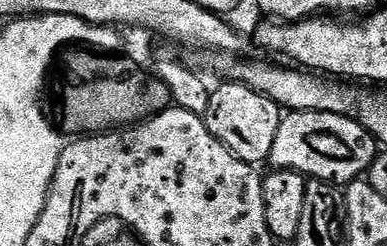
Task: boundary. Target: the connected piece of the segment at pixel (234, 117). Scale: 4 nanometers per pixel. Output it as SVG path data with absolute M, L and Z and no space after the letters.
M225 81L222 84L222 87L214 86L210 90L207 113L203 116L207 129L211 129L213 136L227 145L235 157L245 163L264 164L271 153L271 145L275 145L275 133L279 133L283 109L246 83Z

